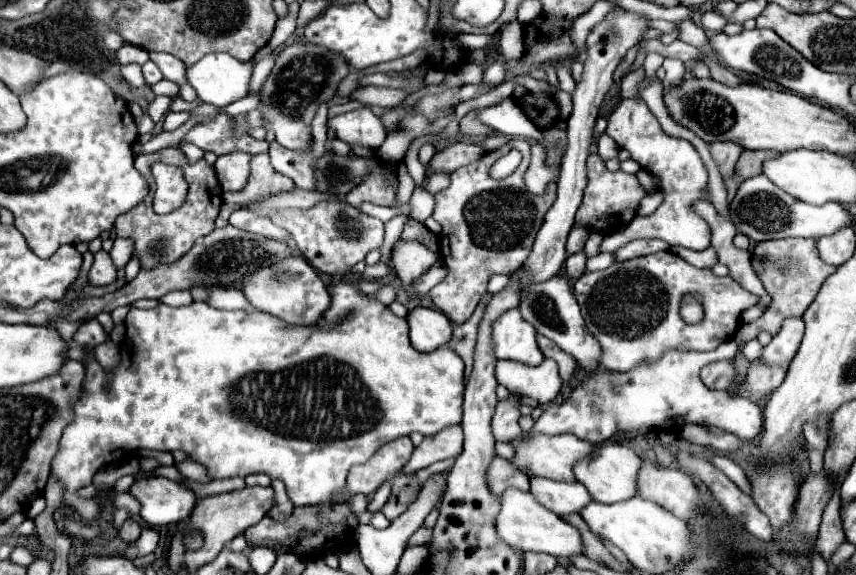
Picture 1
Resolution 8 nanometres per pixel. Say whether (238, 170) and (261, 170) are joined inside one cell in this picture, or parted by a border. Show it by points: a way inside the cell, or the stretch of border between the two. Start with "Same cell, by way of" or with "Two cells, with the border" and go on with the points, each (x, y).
Two cells, with the border (223, 193), (239, 193), (240, 191), (244, 190), (244, 187), (246, 187), (248, 179), (250, 177), (251, 156)

